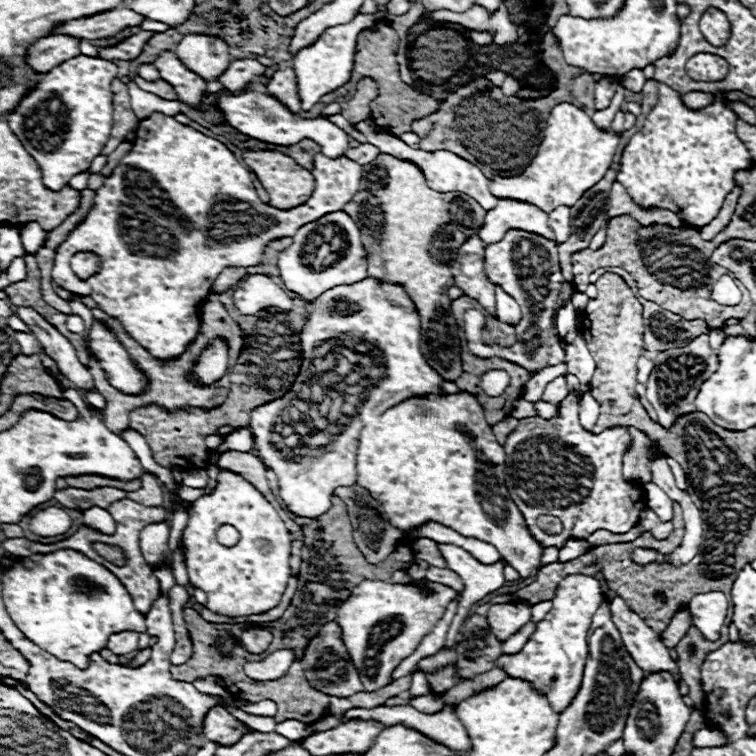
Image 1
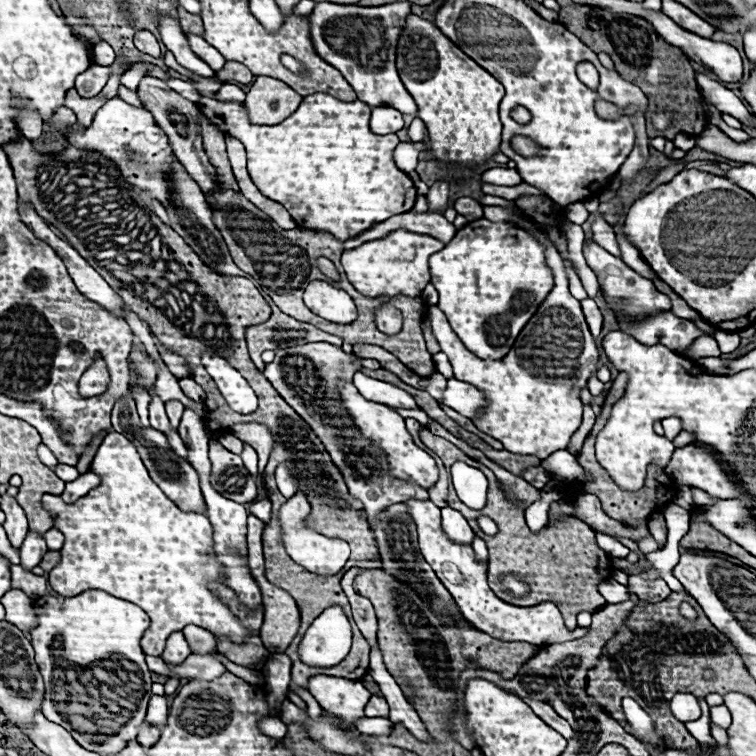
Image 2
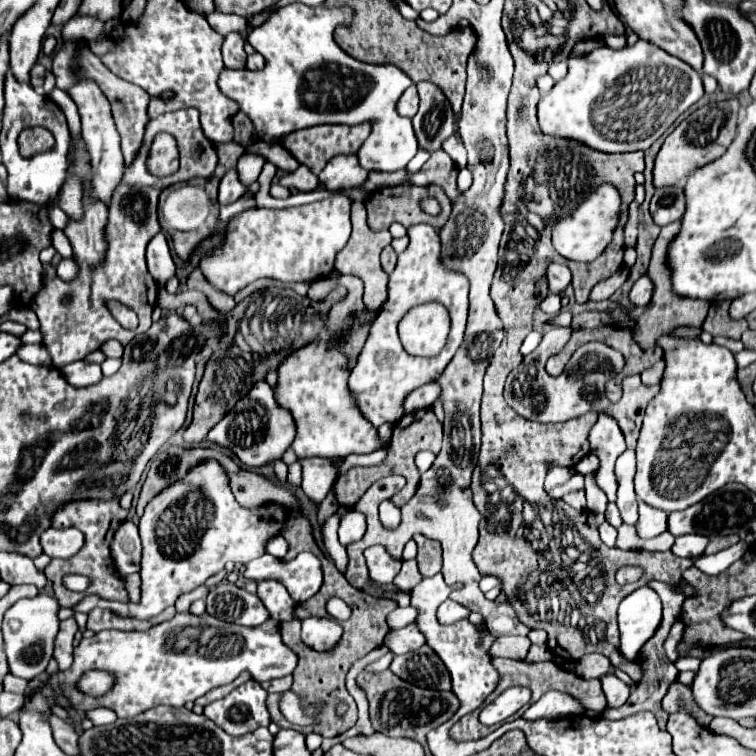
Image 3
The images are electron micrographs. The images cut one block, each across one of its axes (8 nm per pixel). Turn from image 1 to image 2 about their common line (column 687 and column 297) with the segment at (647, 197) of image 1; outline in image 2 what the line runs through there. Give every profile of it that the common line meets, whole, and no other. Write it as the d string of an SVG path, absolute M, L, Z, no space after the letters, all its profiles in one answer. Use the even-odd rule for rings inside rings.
M312 94L304 96L304 102L296 108L292 116L276 126L254 126L248 122L248 110L244 102L219 102L209 97L200 97L199 108L210 118L210 122L218 124L222 132L238 138L246 149L249 164L249 174L258 190L286 206L290 216L298 222L304 230L318 230L330 232L338 240L352 238L370 226L394 216L412 210L416 202L416 188L414 182L408 178L406 172L398 170L392 160L392 152L400 142L396 134L372 134L368 120L370 120L370 106L354 100L354 102L340 102L328 94Z

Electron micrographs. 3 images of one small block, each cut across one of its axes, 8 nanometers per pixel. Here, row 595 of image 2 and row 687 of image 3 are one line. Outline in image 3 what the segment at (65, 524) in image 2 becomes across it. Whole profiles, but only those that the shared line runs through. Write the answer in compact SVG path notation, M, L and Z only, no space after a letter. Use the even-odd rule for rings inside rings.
M176 612L172 620L160 622L146 632L118 632L118 630L102 630L92 638L82 638L80 644L74 648L74 664L62 672L62 694L70 702L70 706L78 712L88 712L96 706L106 706L118 714L118 718L132 718L152 706L168 704L168 706L184 706L186 702L194 702L198 696L204 696L208 690L230 684L242 672L250 672L252 680L264 682L292 674L296 668L294 652L282 642L278 624L262 624L256 628L244 628L236 624L222 624L220 620L202 614L194 616L190 612ZM90 670L106 670L114 676L114 688L102 696L84 696L78 692L78 680L84 672Z

